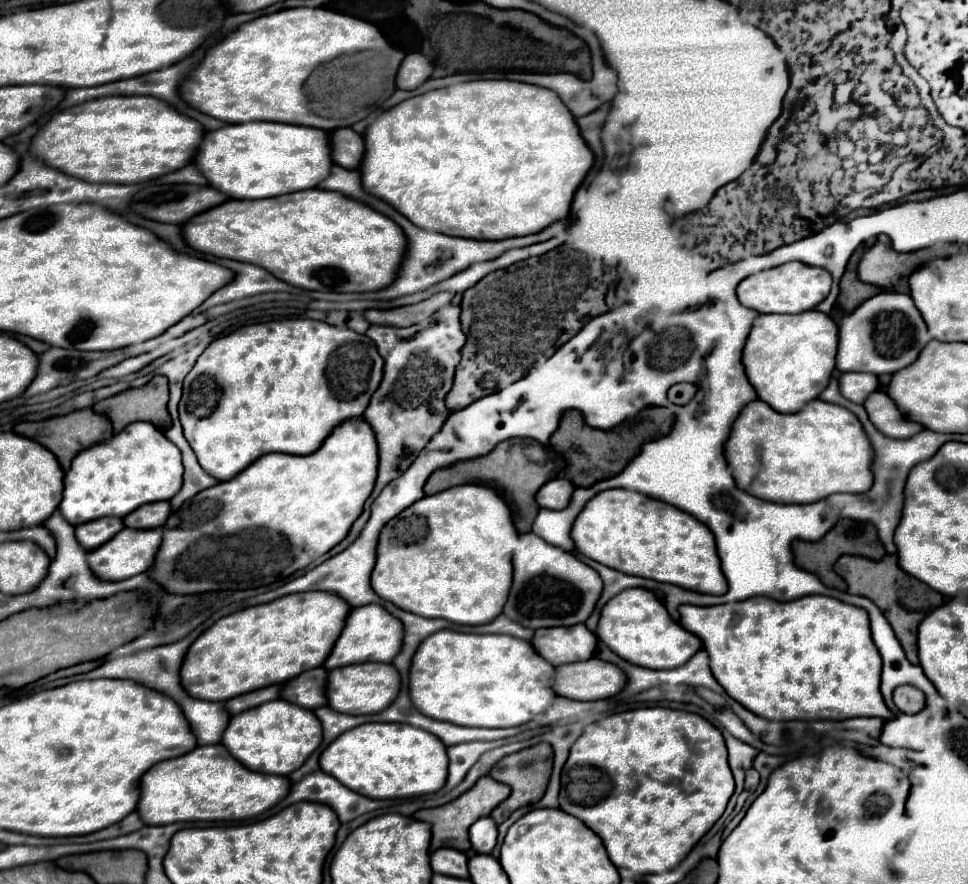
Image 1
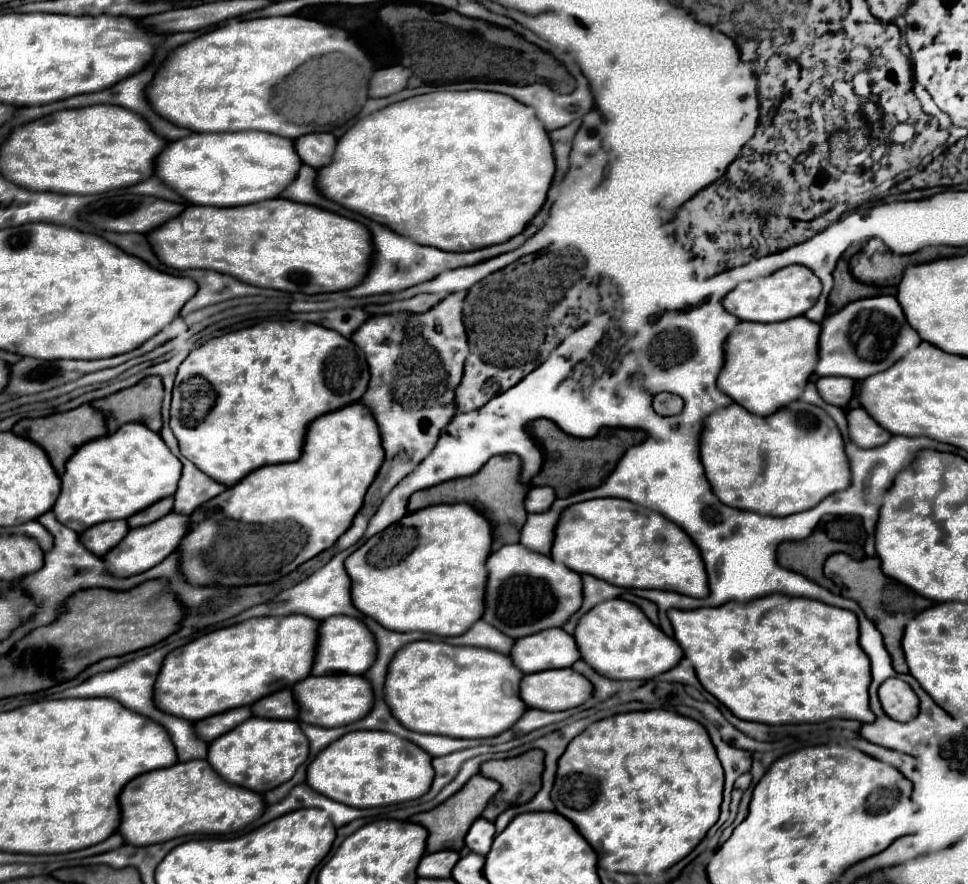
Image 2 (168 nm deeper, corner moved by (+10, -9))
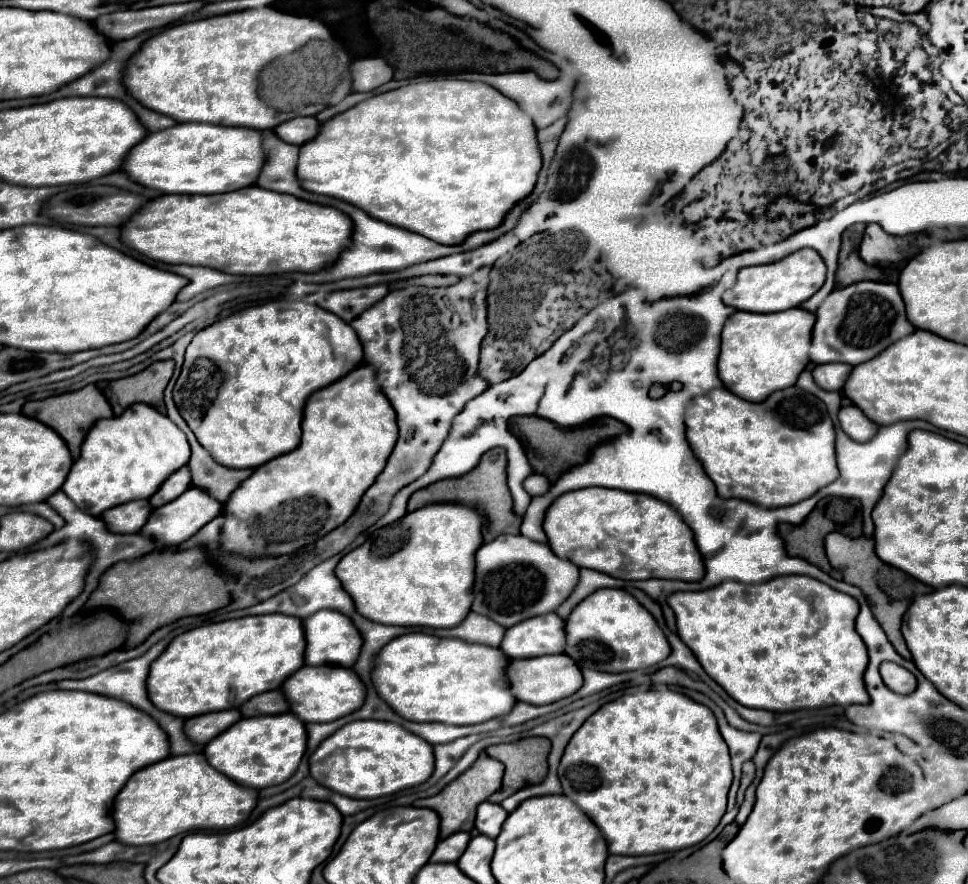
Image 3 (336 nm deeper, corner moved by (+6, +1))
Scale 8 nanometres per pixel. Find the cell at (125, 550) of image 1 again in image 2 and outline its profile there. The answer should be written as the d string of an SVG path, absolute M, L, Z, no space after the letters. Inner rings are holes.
M171 512L167 516L163 516L161 520L147 524L147 526L139 526L133 528L107 556L105 562L109 562L109 572L117 574L119 578L127 578L133 574L141 574L149 568L153 568L155 564L159 564L161 560L165 560L169 554L173 554L181 540L189 534L189 522L191 518L187 514L179 514L179 512Z

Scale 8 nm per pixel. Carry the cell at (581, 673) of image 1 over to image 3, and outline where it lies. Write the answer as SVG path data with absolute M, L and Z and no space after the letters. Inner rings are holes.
M553 654L553 656L539 656L539 658L527 658L527 660L511 660L507 668L507 676L511 682L511 690L519 702L527 704L551 704L557 700L563 700L567 696L573 696L583 686L583 674L569 660L565 654Z

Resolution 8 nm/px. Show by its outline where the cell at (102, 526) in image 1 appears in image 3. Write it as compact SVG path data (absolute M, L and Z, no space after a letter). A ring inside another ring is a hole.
M133 500L117 508L109 508L101 520L113 534L137 534L151 514L149 500Z

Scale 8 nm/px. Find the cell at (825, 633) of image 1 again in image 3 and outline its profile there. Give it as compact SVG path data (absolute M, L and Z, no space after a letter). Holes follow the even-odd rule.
M777 576L769 582L759 584L741 584L741 582L723 582L715 588L701 590L701 592L675 592L669 596L669 606L675 612L677 618L677 634L681 640L693 650L703 670L739 704L745 704L747 708L765 708L771 712L793 712L793 710L809 710L809 708L825 708L825 706L849 706L849 704L869 704L869 694L865 690L863 674L867 668L867 646L861 640L861 636L855 630L855 618L859 614L859 604L855 598L849 598L849 594L837 592L829 588L823 582L817 582L809 576Z

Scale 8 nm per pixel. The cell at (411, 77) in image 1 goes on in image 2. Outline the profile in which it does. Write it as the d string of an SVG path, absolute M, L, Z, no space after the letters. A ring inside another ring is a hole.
M387 66L375 70L369 80L369 98L383 98L401 92L407 86L409 76L411 70L403 66Z

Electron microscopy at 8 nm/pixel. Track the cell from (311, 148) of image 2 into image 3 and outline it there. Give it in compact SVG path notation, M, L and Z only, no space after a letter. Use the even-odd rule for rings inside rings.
M293 118L281 126L275 128L275 134L279 134L279 138L287 144L297 144L303 146L305 142L313 140L319 134L321 124L317 122L317 118Z

